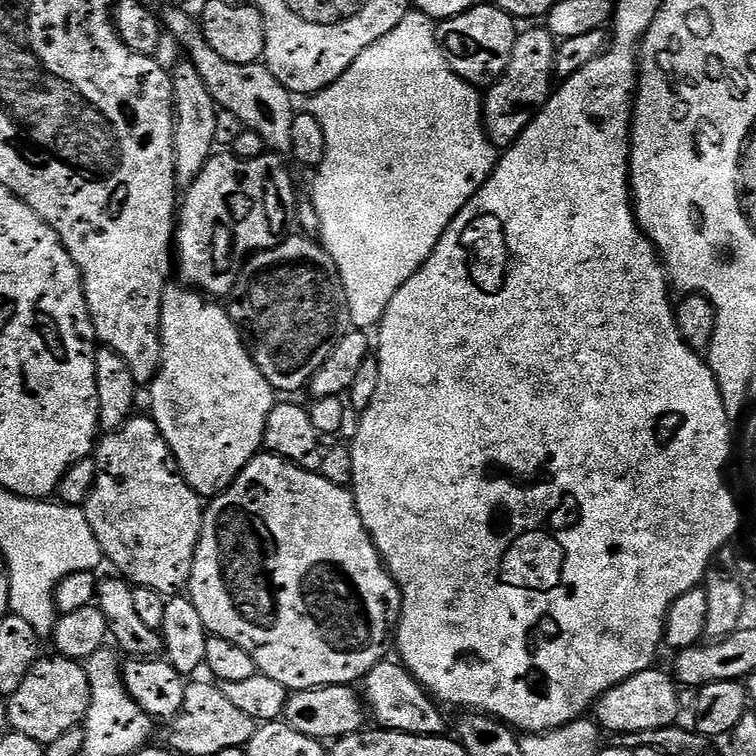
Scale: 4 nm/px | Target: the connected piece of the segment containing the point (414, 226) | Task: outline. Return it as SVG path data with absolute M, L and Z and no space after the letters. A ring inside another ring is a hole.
M419 10L408 11L402 22L398 22L398 26L390 30L390 34L378 38L378 42L362 50L356 61L329 88L311 93L306 100L306 111L318 118L318 126L322 126L322 134L326 134L326 158L320 163L317 184L310 189L312 204L316 207L317 218L320 219L319 239L340 273L340 281L344 283L346 290L348 319L351 327L356 330L372 330L379 325L396 291L424 265L426 258L430 258L434 246L438 246L452 219L464 209L470 198L474 198L476 191L488 181L490 174L496 169L498 150L490 142L488 131L484 129L481 93L476 93L479 91L473 85L467 84L462 77L454 74L440 48L436 30L437 25L427 14Z

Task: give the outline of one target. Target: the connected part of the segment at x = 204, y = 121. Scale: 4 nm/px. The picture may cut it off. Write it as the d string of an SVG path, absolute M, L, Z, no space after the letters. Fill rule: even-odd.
M180 62L174 71L172 99L176 114L176 133L174 134L176 178L181 185L187 186L214 155L214 145L216 144L214 126L218 109L212 101L210 90L206 90L206 82L202 82L198 70L190 62Z

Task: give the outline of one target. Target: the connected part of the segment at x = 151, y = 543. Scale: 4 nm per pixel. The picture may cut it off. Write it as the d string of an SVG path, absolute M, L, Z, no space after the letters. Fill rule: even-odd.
M140 414L133 415L132 419L123 424L118 431L107 433L107 435L95 445L94 459L96 461L94 490L90 494L88 501L86 501L82 507L84 509L86 522L90 522L90 530L94 530L94 538L98 538L98 546L100 547L103 559L107 561L107 563L109 560L109 562L120 571L117 573L119 573L123 579L136 586L150 586L150 590L158 590L163 596L171 598L181 590L187 589L188 580L192 576L192 563L196 557L196 547L200 541L200 531L204 525L204 510L206 504L201 496L189 486L184 475L180 473L178 462L174 458L170 446L162 438L162 434L158 430L155 420L148 414L144 414L144 416L140 416Z

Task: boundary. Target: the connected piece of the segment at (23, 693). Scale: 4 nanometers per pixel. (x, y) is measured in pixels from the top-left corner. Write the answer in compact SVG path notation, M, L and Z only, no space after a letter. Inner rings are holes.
M52 654L49 660L37 659L35 666L22 678L22 686L14 690L7 697L8 705L8 728L18 734L26 734L26 738L34 738L40 744L47 746L68 730L81 727L84 717L88 715L90 706L90 682L84 669L83 663L75 660L67 660L65 656Z

